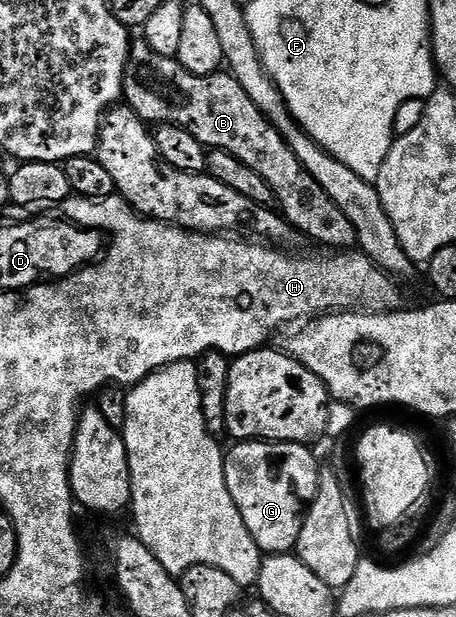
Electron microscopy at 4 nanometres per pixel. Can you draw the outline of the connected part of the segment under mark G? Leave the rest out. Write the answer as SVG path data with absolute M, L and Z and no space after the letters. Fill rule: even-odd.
M242 440L231 445L224 457L226 486L234 506L250 530L250 538L264 554L288 554L302 534L304 514L320 485L321 465L311 447L302 444Z

